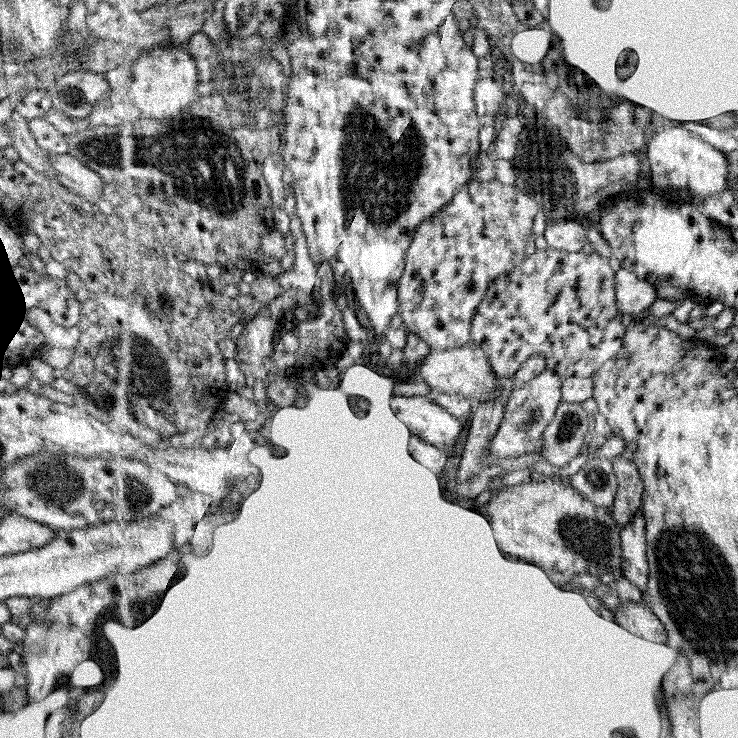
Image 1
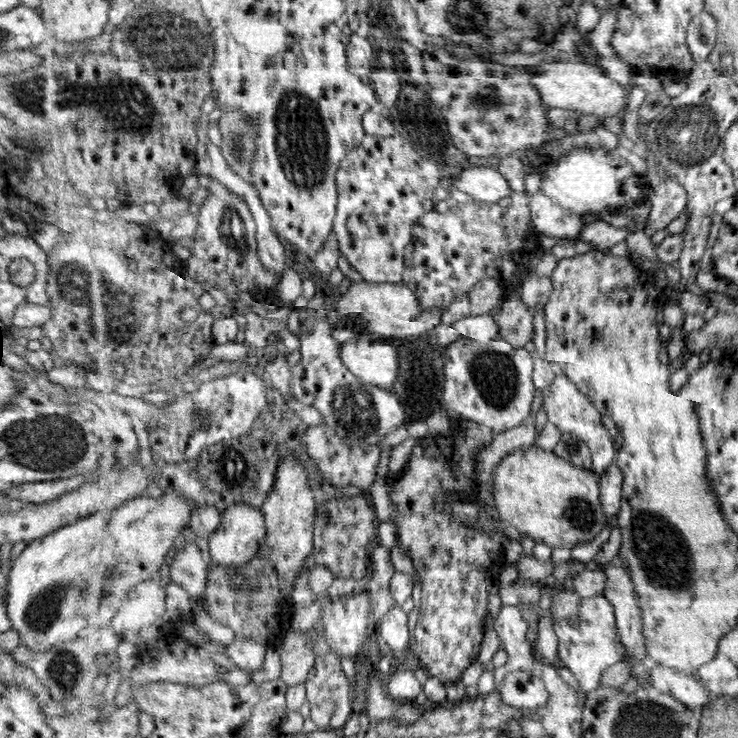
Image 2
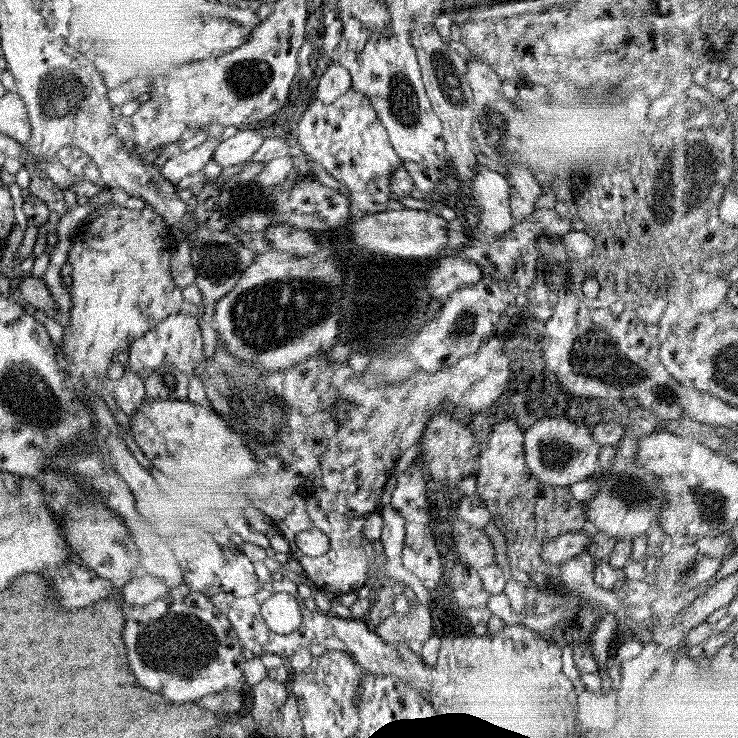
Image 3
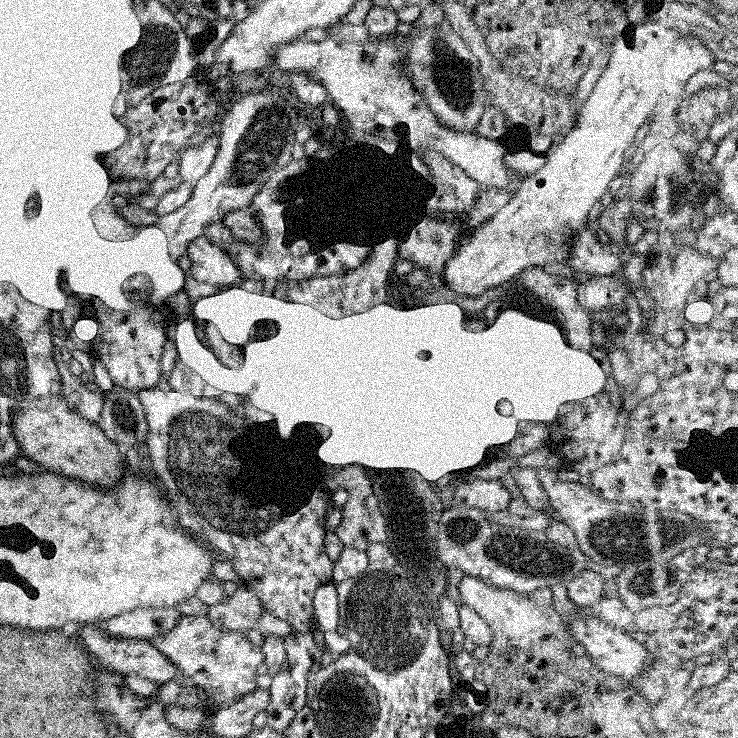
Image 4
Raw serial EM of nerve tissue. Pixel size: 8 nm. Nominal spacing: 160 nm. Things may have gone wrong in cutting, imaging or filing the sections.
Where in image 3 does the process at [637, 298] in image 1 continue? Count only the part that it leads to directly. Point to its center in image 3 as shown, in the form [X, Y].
[186, 164]

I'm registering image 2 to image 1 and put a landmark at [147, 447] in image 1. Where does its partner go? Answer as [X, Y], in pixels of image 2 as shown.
[131, 403]

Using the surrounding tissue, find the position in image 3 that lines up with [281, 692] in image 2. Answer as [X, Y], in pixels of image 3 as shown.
[504, 587]

